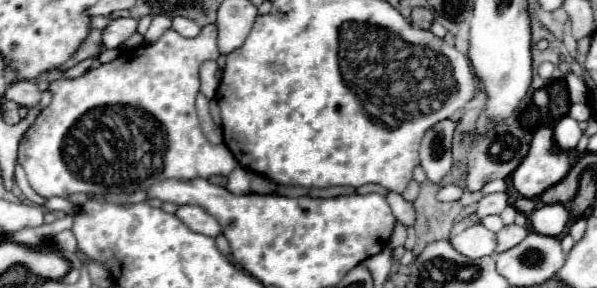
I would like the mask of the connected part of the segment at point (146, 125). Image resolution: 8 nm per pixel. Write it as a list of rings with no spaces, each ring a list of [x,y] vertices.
[[[208,24],[202,28],[202,32],[188,40],[188,38],[182,38],[178,32],[174,32],[172,28],[154,44],[142,44],[130,52],[124,52],[120,54],[116,60],[108,62],[108,64],[102,64],[100,68],[92,68],[88,70],[84,76],[76,78],[76,80],[68,80],[68,78],[62,78],[62,80],[56,80],[56,82],[50,82],[50,92],[54,94],[52,102],[36,116],[34,124],[26,130],[26,134],[22,136],[20,140],[20,150],[18,150],[18,162],[22,164],[26,176],[28,176],[28,182],[30,186],[34,188],[36,194],[44,196],[44,198],[52,198],[52,196],[70,196],[70,194],[86,194],[86,192],[98,192],[98,194],[106,194],[106,192],[112,192],[112,194],[132,194],[136,190],[144,190],[148,186],[152,186],[154,182],[160,182],[160,180],[166,180],[166,178],[178,178],[178,180],[192,180],[192,178],[210,178],[210,176],[228,176],[236,166],[236,158],[234,154],[230,154],[228,146],[224,144],[212,144],[208,142],[208,138],[202,134],[202,128],[200,128],[200,122],[198,122],[198,114],[196,114],[196,106],[194,106],[194,100],[196,100],[196,94],[200,92],[200,78],[198,78],[198,66],[204,62],[204,60],[216,60],[220,56],[218,52],[218,46],[216,46],[216,34],[218,34],[218,28],[214,24]]]

